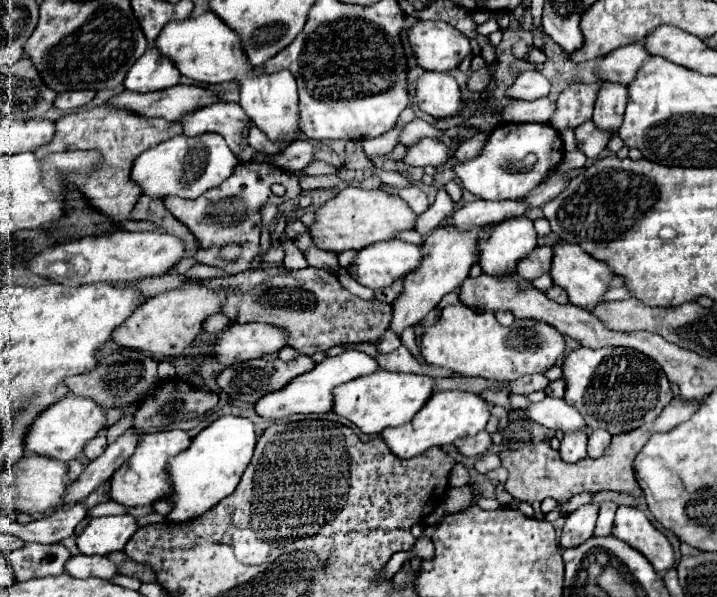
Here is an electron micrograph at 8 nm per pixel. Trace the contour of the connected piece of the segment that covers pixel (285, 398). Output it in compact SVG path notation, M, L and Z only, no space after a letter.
M350 350L350 352L344 352L340 356L326 358L320 364L316 364L314 370L294 378L286 388L262 396L256 402L256 412L260 416L272 418L272 420L282 420L282 418L292 416L292 414L324 414L324 412L330 412L332 410L332 390L336 386L346 384L346 382L350 382L350 380L354 380L358 376L372 374L378 368L380 366L372 356L368 356L364 352L358 352L358 350Z

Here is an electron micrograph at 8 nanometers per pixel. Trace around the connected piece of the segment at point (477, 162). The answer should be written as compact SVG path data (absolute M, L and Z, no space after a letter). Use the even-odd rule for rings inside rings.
M502 124L492 130L482 154L466 164L454 164L454 172L462 180L464 188L482 200L516 200L532 192L550 172L558 168L564 158L564 144L558 134L548 124ZM528 154L536 154L538 160L528 170L510 170L512 162L522 162Z

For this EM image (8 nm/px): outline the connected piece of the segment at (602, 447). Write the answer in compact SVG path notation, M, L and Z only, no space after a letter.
M604 430L590 432L590 436L588 436L588 456L590 458L600 458L608 448L610 438L612 436L608 432L604 432Z

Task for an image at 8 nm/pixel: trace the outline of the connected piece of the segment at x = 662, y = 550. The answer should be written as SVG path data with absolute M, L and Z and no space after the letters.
M620 506L614 518L612 536L636 548L658 574L664 574L676 564L674 550L668 538L652 526L648 516L632 506Z

